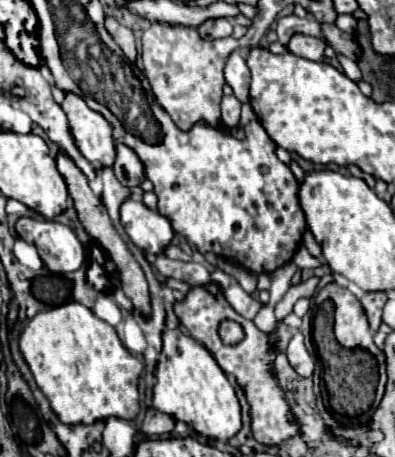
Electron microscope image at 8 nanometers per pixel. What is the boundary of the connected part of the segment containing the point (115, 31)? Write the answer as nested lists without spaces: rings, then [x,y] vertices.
[[[111,16],[105,18],[105,28],[107,28],[107,32],[113,36],[113,40],[119,44],[119,48],[125,52],[125,56],[127,56],[131,62],[135,62],[137,50],[135,50],[135,36],[133,36],[133,32],[131,32],[129,28],[125,28],[123,24],[119,24],[119,22],[117,22],[115,18],[111,18]]]

